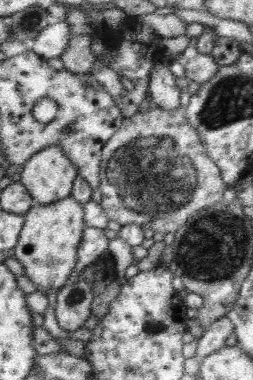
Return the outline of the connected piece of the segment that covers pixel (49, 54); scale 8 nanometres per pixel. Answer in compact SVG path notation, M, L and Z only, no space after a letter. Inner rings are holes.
M66 21L49 24L38 34L29 49L47 61L60 57L70 39L70 25Z

